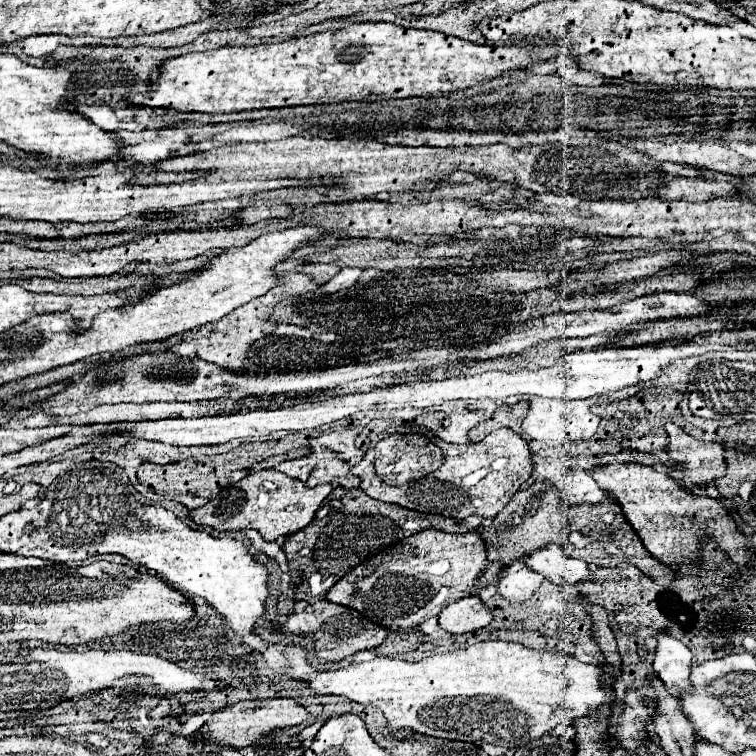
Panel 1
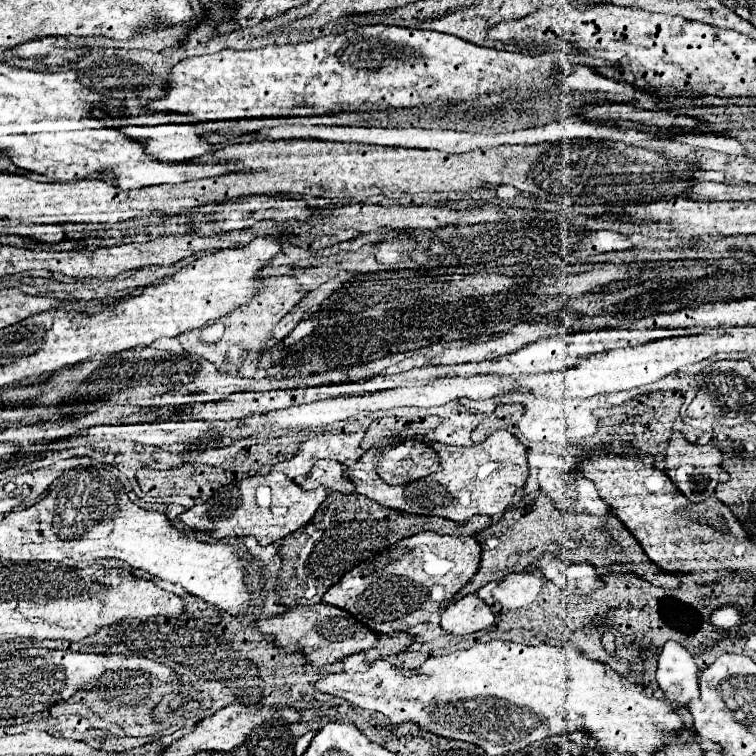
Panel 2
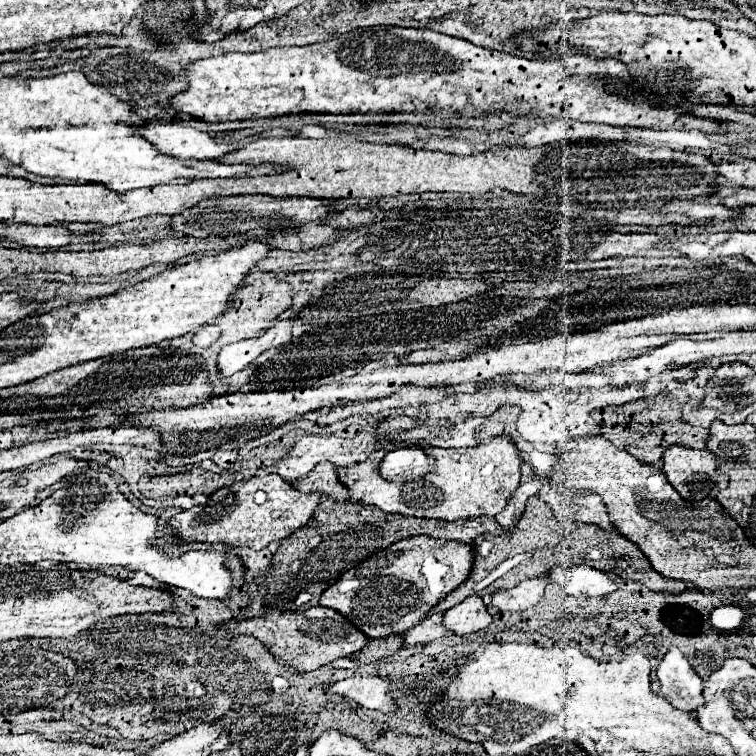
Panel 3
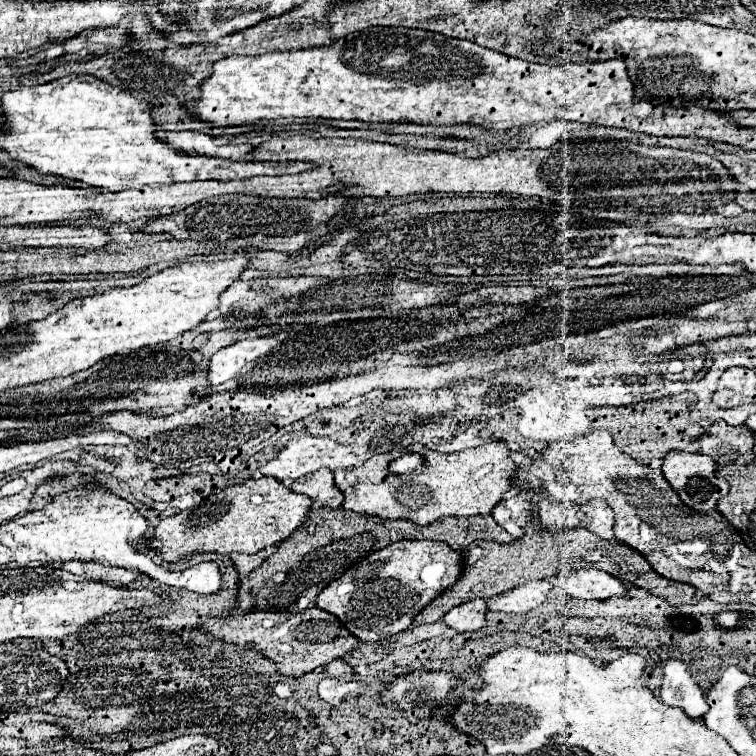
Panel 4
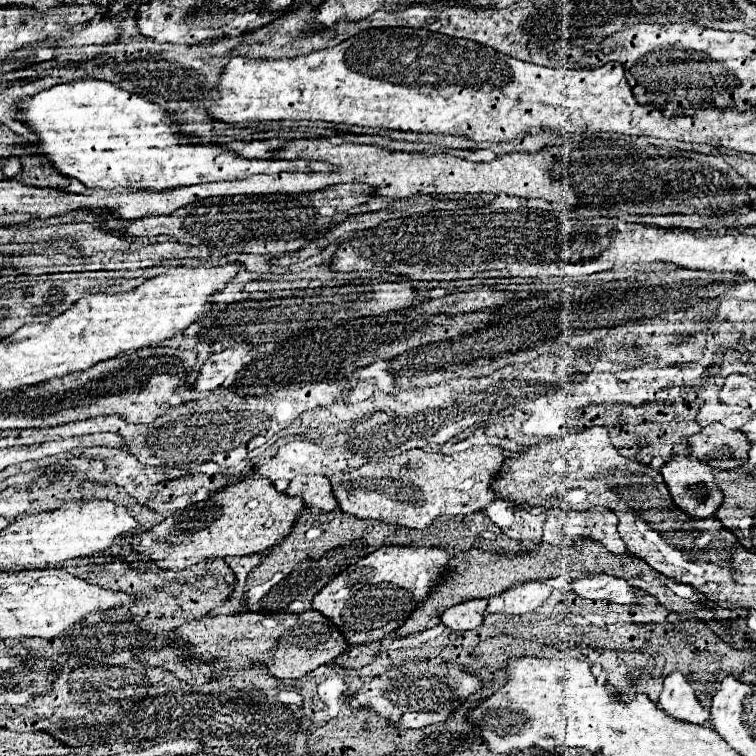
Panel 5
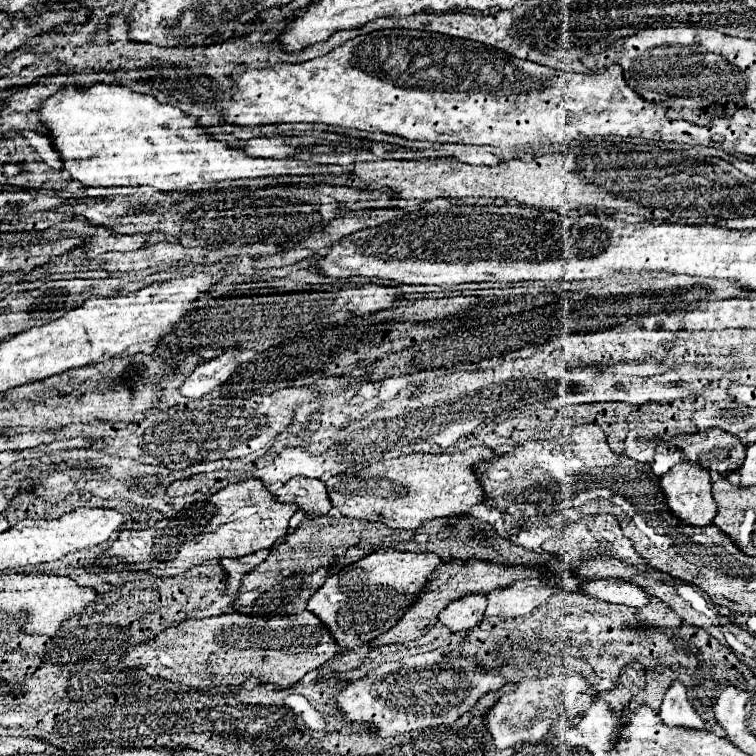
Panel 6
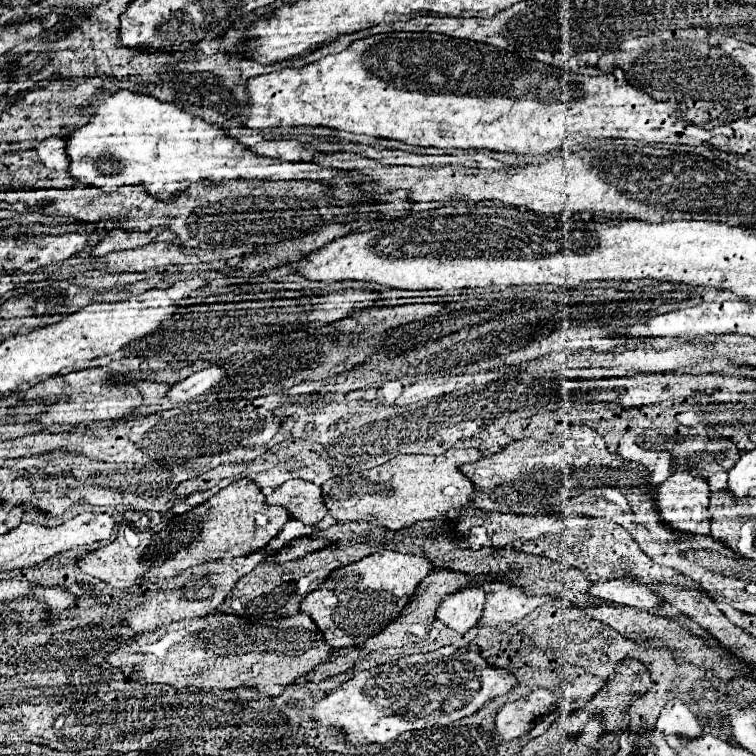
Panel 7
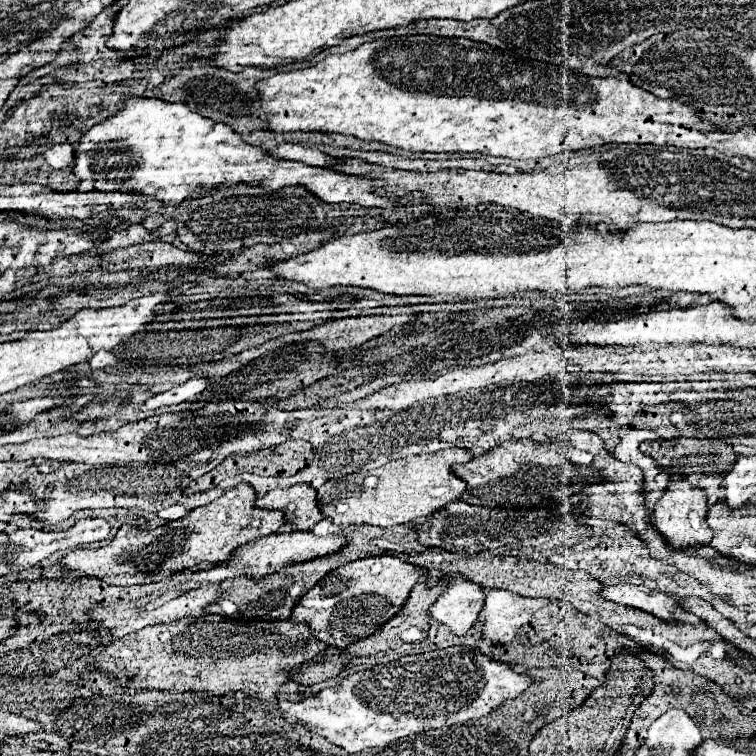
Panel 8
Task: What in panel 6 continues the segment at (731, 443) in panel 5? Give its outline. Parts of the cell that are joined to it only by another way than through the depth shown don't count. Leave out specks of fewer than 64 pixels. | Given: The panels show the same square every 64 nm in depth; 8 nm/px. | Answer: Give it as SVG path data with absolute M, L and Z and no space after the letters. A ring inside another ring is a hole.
M718 428L692 436L678 436L674 446L686 456L688 462L720 474L734 472L746 456L746 446L742 446L736 436Z

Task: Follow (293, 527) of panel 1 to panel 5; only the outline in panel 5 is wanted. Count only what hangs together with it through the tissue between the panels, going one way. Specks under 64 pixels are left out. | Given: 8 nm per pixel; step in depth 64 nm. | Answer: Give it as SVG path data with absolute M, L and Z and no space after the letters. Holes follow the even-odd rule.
M242 480L216 492L204 502L190 504L186 510L164 518L146 532L126 536L124 544L134 552L144 554L144 560L154 562L160 570L178 572L208 558L260 554L292 532L294 520L302 510L302 498L290 498L284 492L274 490L270 480Z

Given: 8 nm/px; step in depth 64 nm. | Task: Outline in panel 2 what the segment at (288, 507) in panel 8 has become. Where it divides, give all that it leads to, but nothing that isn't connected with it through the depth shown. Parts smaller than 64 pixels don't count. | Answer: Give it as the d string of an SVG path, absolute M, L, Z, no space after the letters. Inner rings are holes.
M318 460L300 486L304 490L314 490L318 486L324 486L330 492L342 492L342 494L354 492L354 484L344 476L344 466L336 460Z

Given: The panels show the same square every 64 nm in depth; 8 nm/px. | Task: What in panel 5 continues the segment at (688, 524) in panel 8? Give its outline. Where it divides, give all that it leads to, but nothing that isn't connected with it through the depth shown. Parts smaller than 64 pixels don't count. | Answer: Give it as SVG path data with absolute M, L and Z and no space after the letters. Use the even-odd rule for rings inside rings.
M674 456L662 470L660 470L662 478L664 478L664 484L668 486L670 490L670 496L674 500L674 504L686 512L688 516L696 518L696 520L704 520L704 518L710 518L714 516L716 508L720 506L722 502L722 492L716 488L714 484L714 478L712 478L712 468L694 458L694 456Z

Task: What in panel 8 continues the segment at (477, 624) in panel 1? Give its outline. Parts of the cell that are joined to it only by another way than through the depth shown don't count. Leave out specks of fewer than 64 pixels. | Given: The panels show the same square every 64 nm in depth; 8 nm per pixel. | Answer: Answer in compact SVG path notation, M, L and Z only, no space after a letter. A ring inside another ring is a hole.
M430 572L424 576L424 582L428 588L446 582L444 592L438 596L438 600L430 606L428 614L446 624L456 636L464 636L476 622L480 610L482 610L482 600L484 592L478 584L464 576L432 576Z

